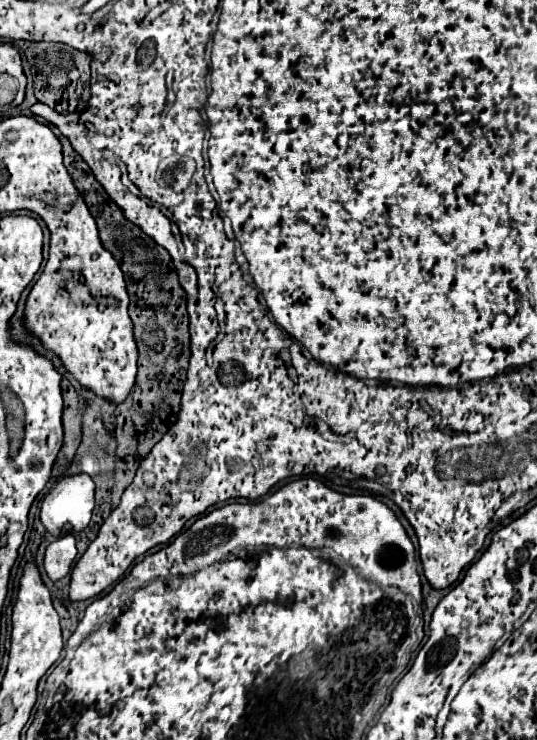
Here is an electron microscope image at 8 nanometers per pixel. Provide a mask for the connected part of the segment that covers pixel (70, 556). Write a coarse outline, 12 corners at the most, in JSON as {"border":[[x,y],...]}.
{"border":[[73,535],[49,543],[43,559],[51,581],[69,573],[77,549]]}

